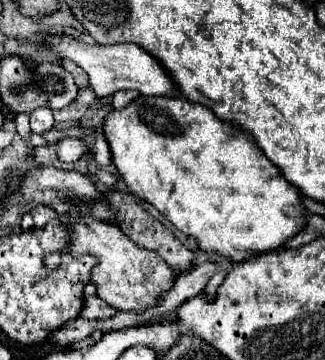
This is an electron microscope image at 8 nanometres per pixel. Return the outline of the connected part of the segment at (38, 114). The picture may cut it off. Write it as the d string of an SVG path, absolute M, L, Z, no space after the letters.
M38 107L36 111L30 113L30 129L32 129L34 133L40 135L40 133L52 129L52 125L54 125L52 109L48 109L48 107Z

